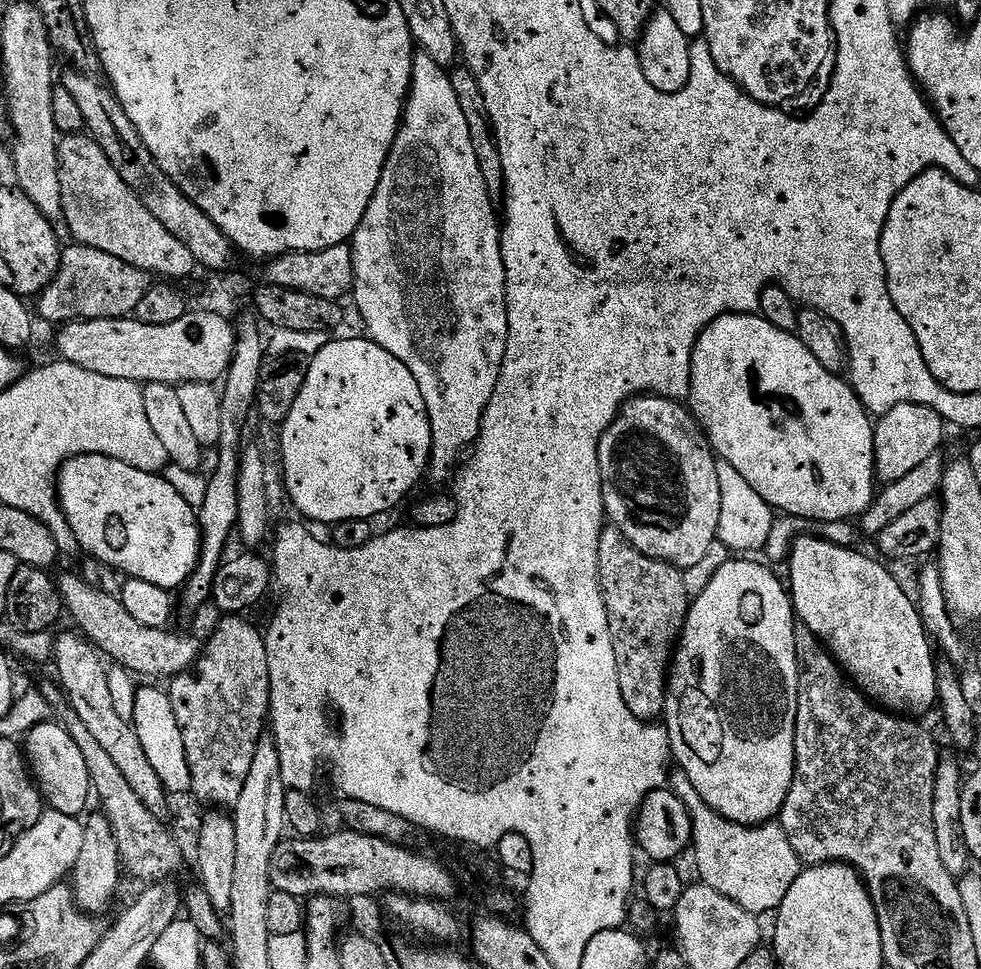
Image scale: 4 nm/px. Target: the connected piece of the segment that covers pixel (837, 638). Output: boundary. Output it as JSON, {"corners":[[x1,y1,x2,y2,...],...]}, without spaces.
{"corners":[[800,536,792,544,792,553,788,556,788,576,786,575,786,587,792,598,792,611,795,612,797,621,804,624,816,635,827,651,832,653,832,659,840,665,841,669,850,677,851,683,859,688,873,704,904,718,921,718,928,711,937,707,936,694,936,668,937,657,932,657,933,641,928,631,924,629,924,620,920,617,920,610,915,599,912,600,904,593,904,588,883,568,885,565,879,559,871,560,868,556,856,552,855,547,843,548,834,546,826,538,820,540,816,536]]}

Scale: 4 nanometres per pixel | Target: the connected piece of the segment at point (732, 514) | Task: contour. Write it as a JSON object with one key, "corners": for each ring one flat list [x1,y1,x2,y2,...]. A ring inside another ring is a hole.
{"corners":[[723,462,718,463,718,490,722,490,718,540,711,544,705,557,697,565,683,571,683,582,690,598,702,594,712,581,714,574,730,559,728,548,733,548,736,551,733,553,736,554,756,554,752,552,766,547,768,539,772,536,773,508,762,498,762,494,758,494,758,490,754,490,754,486,750,486,750,482,746,482,746,478,742,478,742,474,738,474,738,470,734,470,734,466]]}

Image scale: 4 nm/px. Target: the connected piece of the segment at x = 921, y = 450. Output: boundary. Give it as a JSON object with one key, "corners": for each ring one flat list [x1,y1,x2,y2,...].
{"corners":[[921,404,894,406,885,416,874,424,874,458,876,459,876,478,881,485,898,482,898,478,910,474,917,466,922,466,926,458,941,451,946,422,934,410]]}

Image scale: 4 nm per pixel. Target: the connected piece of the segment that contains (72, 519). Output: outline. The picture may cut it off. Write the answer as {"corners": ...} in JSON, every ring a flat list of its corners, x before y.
{"corners":[[102,454,75,456,66,461,56,477,56,495,60,509,74,530,81,549,96,560,125,572,128,578,154,583,167,590,180,590,188,583,200,560,200,521,197,509,191,508,163,475,138,470]]}

